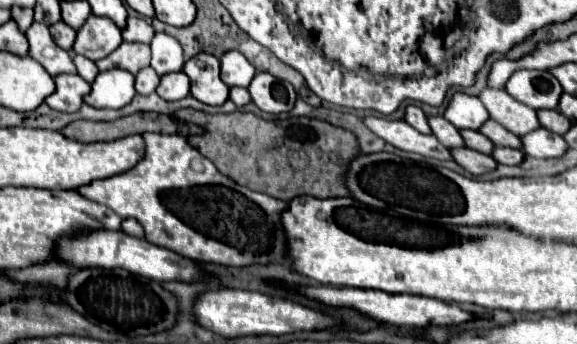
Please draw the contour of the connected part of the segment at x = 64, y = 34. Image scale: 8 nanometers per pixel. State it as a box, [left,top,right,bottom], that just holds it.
[50,22,76,50]

